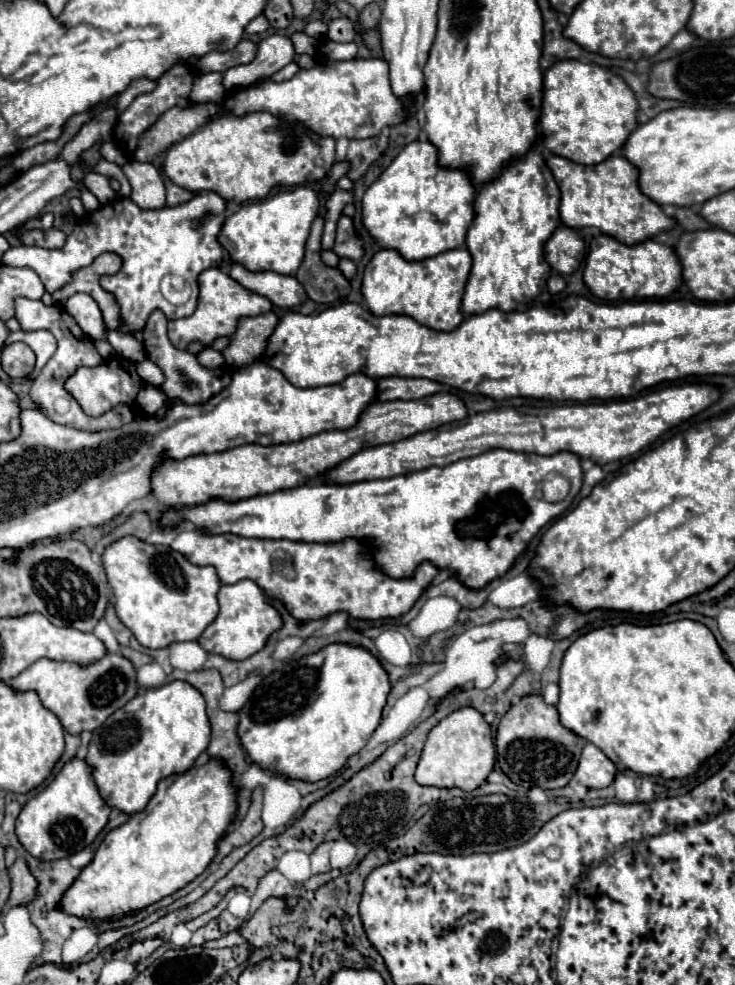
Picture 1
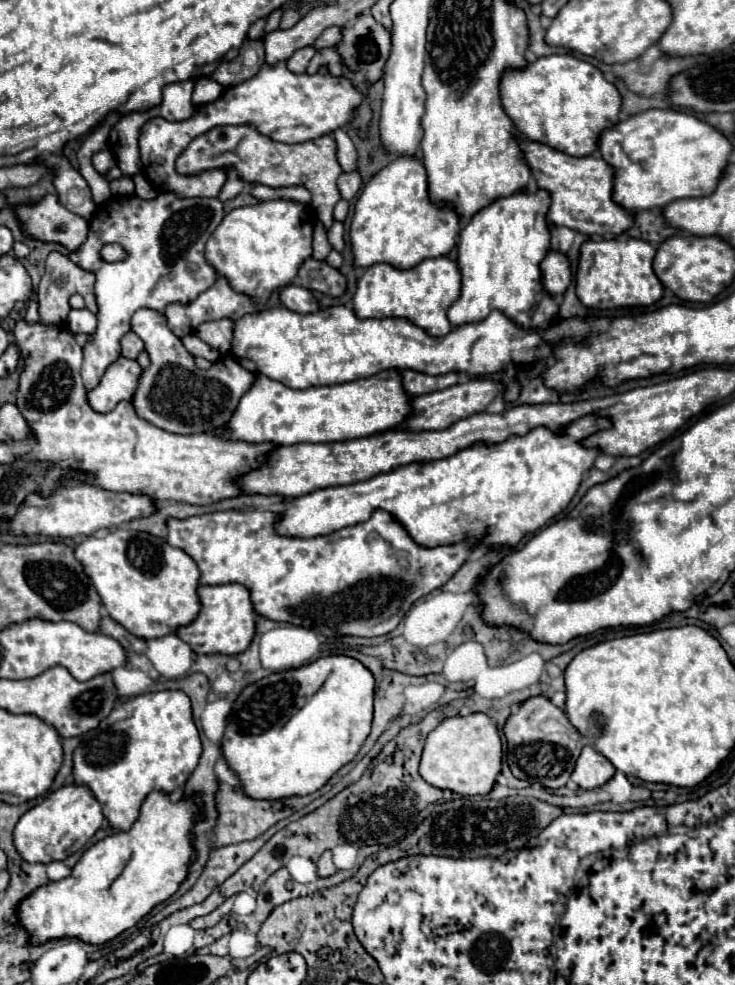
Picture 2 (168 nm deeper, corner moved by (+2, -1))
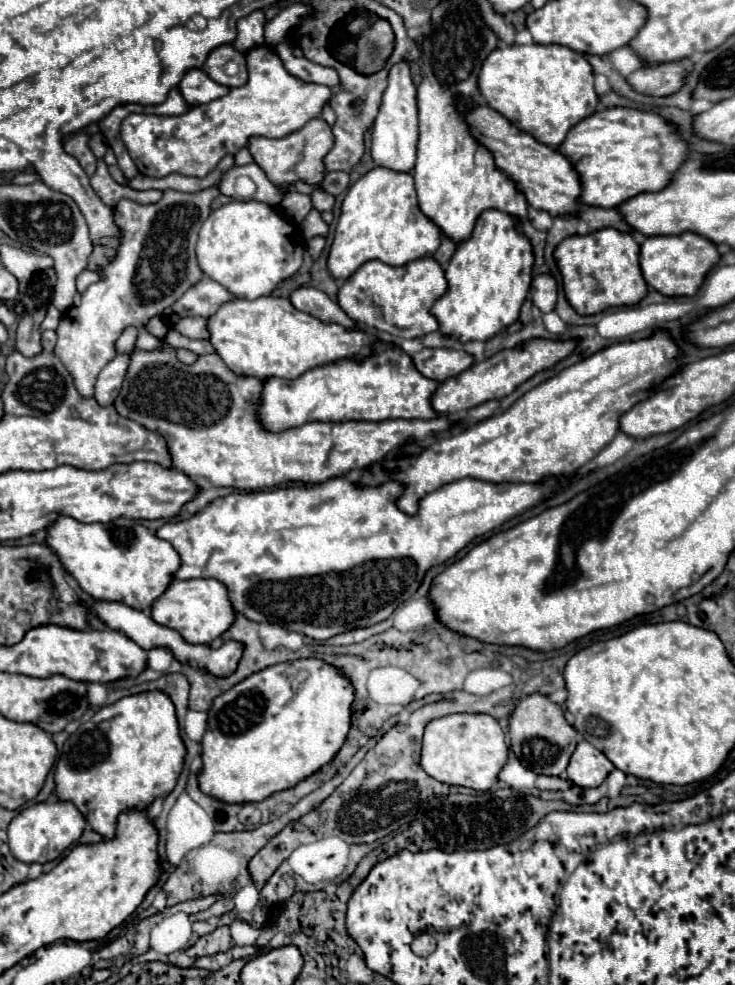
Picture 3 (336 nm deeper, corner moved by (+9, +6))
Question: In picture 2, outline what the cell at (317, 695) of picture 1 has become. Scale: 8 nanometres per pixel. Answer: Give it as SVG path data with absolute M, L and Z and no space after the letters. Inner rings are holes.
M330 655L310 665L272 673L252 685L246 685L228 717L222 737L222 757L240 779L242 791L254 799L288 799L318 791L346 763L350 763L370 733L374 703L374 677L356 659Z

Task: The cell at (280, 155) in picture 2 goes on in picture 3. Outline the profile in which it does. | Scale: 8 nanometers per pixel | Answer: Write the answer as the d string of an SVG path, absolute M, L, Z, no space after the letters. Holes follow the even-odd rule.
M315 118L307 122L301 130L291 132L285 138L269 140L263 136L249 138L247 144L255 164L261 166L261 170L267 174L267 178L273 184L295 184L295 180L303 180L311 186L321 186L327 170L325 170L325 156L333 148L333 134L329 124L323 118Z

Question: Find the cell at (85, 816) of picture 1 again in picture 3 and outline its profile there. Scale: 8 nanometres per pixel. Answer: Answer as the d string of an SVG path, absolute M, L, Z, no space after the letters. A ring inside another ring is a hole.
M53 800L53 802L37 802L33 806L23 808L9 824L9 848L17 860L23 862L49 862L59 858L71 844L79 842L85 828L85 816L73 802Z

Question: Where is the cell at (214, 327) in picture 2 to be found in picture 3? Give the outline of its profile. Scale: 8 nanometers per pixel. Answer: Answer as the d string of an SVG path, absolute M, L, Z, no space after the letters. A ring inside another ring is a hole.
M187 318L187 320L179 320L175 324L175 330L179 330L187 338L209 338L207 318Z

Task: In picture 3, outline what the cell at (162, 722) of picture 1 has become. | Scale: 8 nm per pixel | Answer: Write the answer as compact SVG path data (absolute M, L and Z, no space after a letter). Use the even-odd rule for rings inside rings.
M165 692L125 696L113 706L113 716L101 722L83 722L63 746L55 766L59 800L73 802L103 838L115 836L117 816L123 810L145 810L159 796L167 796L183 770L187 748L179 734L175 704Z

